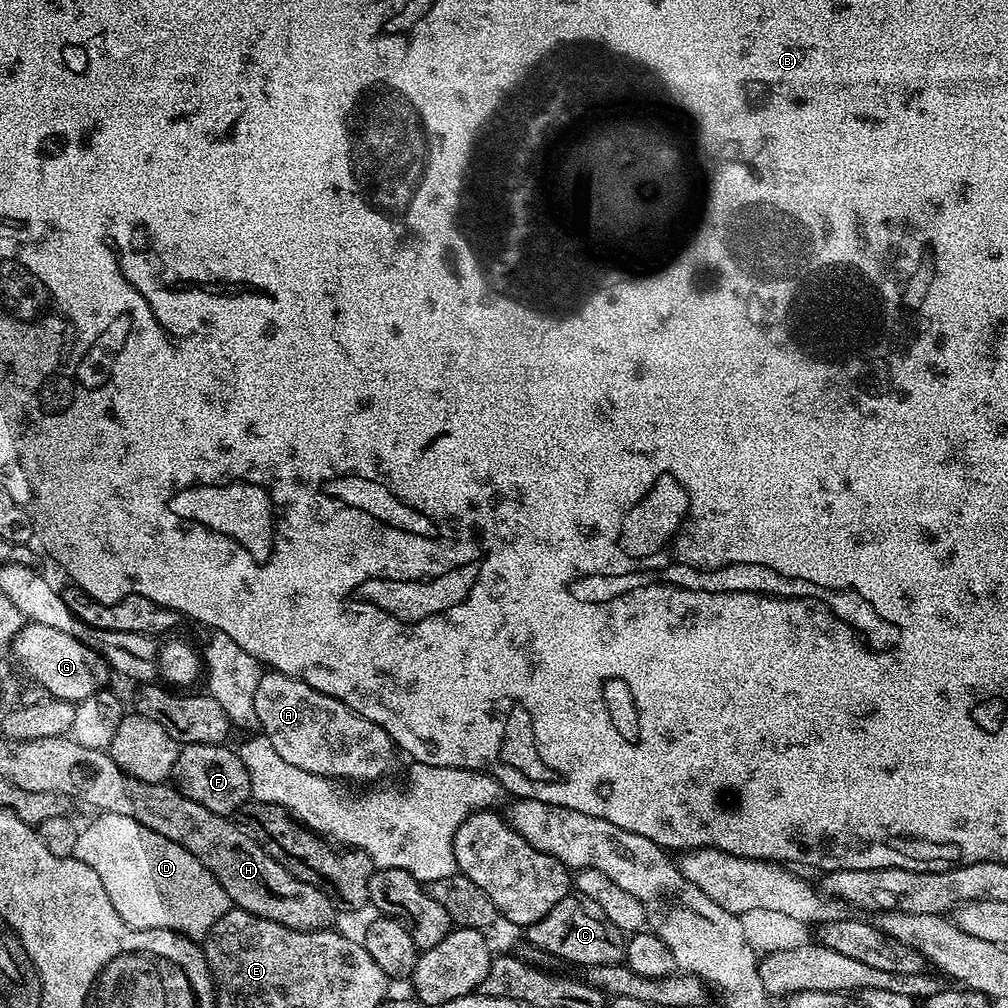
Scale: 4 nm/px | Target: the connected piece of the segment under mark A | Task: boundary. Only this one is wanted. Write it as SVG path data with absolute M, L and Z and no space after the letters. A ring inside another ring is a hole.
M265 671L254 694L254 711L258 713L259 731L278 750L278 755L293 766L310 770L310 774L344 780L376 780L392 768L398 749L392 739L374 722L362 718L350 706L306 686L293 676Z

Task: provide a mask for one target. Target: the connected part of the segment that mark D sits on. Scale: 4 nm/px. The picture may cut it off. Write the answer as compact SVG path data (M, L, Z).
M99 813L88 825L83 825L78 834L78 843L74 846L77 860L86 862L90 870L102 878L102 886L106 886L106 894L110 894L110 902L114 902L114 910L118 910L118 918L135 928L154 930L165 928L180 932L184 936L203 938L226 914L230 901L226 890L217 882L216 876L194 854L190 854L182 846L170 842L170 838L162 838L162 834L154 834L154 830L146 830L134 818L125 818L122 814Z

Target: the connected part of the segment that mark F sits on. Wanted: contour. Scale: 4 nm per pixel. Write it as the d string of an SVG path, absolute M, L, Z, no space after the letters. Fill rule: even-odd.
M186 744L181 747L171 774L175 787L186 798L194 798L206 810L231 817L248 803L251 795L250 774L242 762L239 751L228 749L224 744Z

